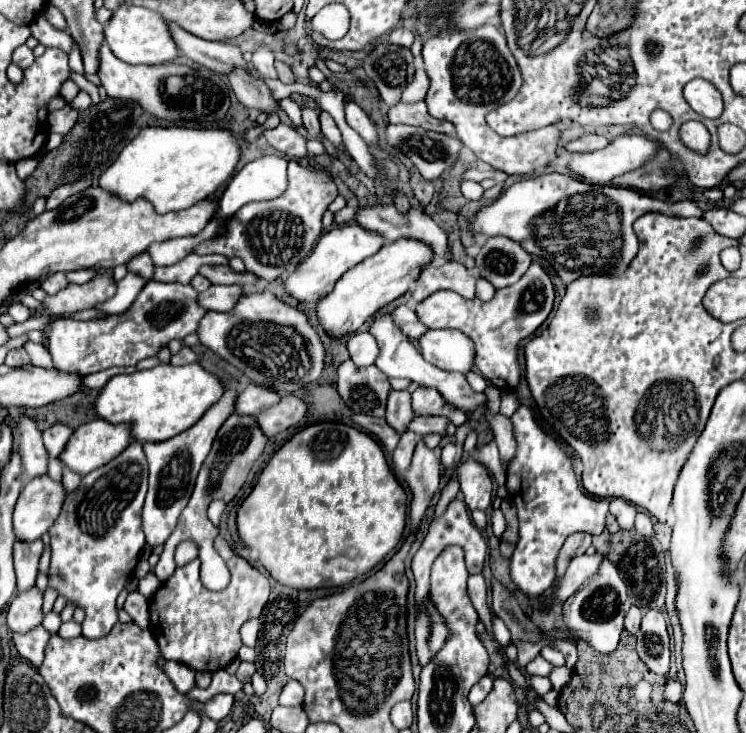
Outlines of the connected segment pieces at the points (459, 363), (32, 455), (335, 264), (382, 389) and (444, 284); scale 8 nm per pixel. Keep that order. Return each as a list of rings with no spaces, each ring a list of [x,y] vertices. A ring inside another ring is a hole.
[[[431,329],[419,339],[419,347],[423,357],[443,371],[467,375],[475,369],[475,345],[457,329]]]
[[[29,415],[17,417],[17,453],[23,461],[23,471],[27,477],[37,477],[47,473],[47,451],[41,441],[41,429],[37,421]]]
[[[355,223],[351,225],[341,225],[335,227],[331,231],[327,231],[325,235],[319,237],[313,253],[297,267],[295,273],[287,275],[285,279],[285,289],[297,299],[297,301],[307,301],[307,303],[317,303],[319,299],[323,299],[325,295],[329,295],[335,287],[335,283],[357,263],[365,261],[367,257],[375,255],[381,247],[383,247],[385,239],[383,235],[375,233],[375,231],[367,231]]]
[[[345,361],[337,369],[337,389],[345,405],[355,413],[385,417],[385,403],[391,387],[387,375],[375,365],[357,367],[353,361]]]
[[[449,261],[443,265],[427,265],[413,289],[413,303],[421,303],[431,293],[451,289],[461,297],[475,297],[475,279],[467,273],[465,265]]]

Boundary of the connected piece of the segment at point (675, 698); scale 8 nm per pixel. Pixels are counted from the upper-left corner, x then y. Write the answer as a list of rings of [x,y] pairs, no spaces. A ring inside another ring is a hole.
[[[669,680],[663,691],[663,698],[673,703],[678,703],[682,696],[682,685],[678,680]]]

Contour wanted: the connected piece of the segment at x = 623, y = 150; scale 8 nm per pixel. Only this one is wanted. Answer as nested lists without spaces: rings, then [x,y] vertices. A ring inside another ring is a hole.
[[[621,135],[621,137],[615,137],[615,141],[611,141],[605,149],[599,149],[593,153],[575,153],[569,161],[569,169],[591,185],[607,185],[613,177],[639,169],[641,165],[651,161],[657,153],[659,153],[657,141],[645,135]]]

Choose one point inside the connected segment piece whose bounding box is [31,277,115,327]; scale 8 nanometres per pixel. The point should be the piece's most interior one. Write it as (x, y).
(73, 298)

